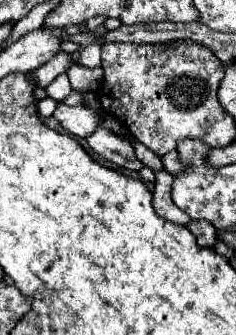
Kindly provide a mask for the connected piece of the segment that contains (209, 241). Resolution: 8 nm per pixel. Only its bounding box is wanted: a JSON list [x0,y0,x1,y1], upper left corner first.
[188,221,218,247]

